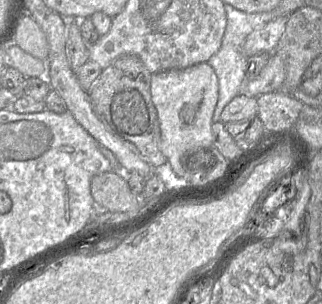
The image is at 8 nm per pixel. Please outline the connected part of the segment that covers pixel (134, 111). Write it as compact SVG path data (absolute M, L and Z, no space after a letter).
M123 55L102 70L87 92L100 119L119 137L135 145L153 168L160 168L167 163L167 158L160 150L161 132L157 111L151 99L151 75L137 56Z

